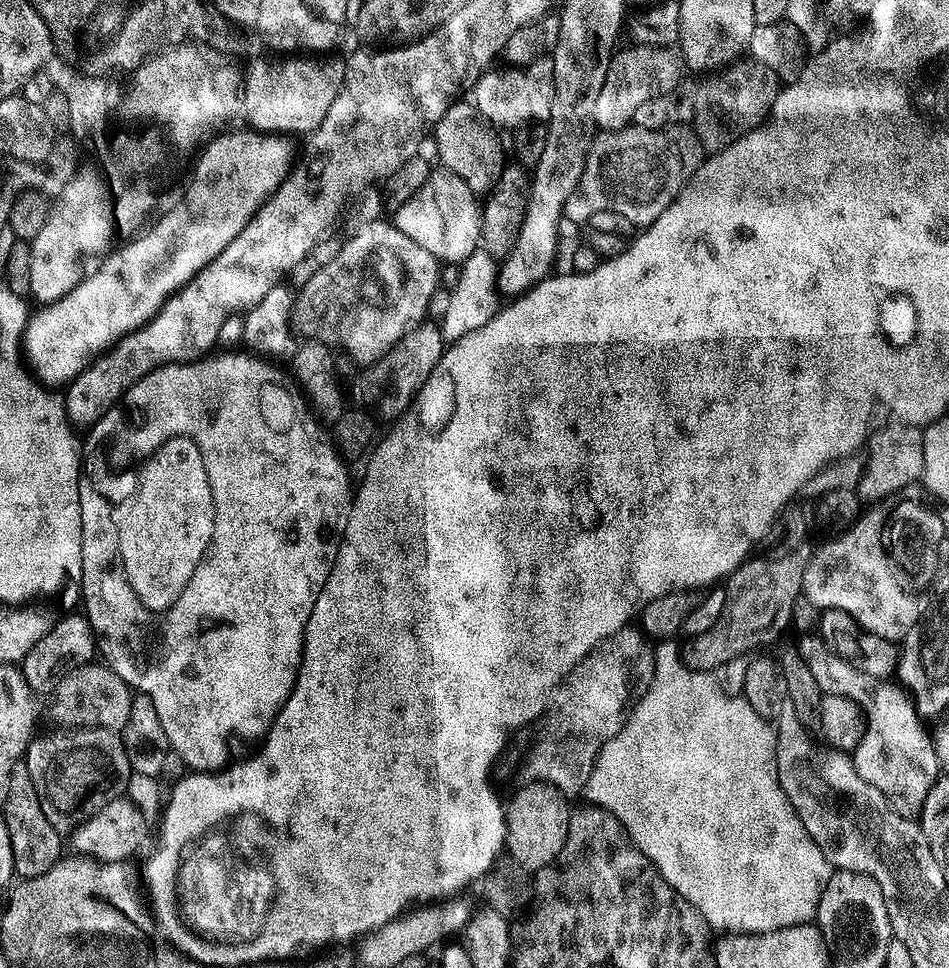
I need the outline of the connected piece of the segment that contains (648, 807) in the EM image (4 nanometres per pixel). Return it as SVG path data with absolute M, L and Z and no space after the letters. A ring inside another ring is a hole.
M660 642L655 645L654 651L656 653L656 669L652 675L650 686L643 689L642 695L635 701L622 730L618 734L614 734L614 738L610 738L610 742L606 742L606 746L602 746L602 750L594 762L594 770L590 774L590 782L586 782L584 787L583 795L586 797L587 803L594 804L597 808L605 808L607 812L618 817L628 835L631 836L633 844L639 848L640 852L649 856L652 864L666 878L666 882L670 882L673 890L679 896L685 896L717 933L773 932L779 928L809 923L816 915L820 895L834 869L814 842L814 838L810 838L810 834L806 830L806 826L802 826L794 806L788 801L784 791L780 789L778 766L776 765L775 727L767 719L757 714L743 695L726 695L716 681L715 675L706 672L691 672L682 662L682 652L677 645L675 648L672 642Z

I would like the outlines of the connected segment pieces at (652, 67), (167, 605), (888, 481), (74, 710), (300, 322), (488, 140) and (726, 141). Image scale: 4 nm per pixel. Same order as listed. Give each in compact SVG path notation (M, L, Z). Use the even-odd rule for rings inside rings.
M631 47L625 52L617 51L612 57L612 65L606 74L602 94L598 94L597 109L594 110L597 129L615 130L629 127L642 102L647 102L649 98L658 98L658 94L666 94L666 90L674 90L674 86L682 79L681 57L671 47Z
M172 432L172 436L164 436L160 444L156 444L156 452L160 452L144 470L142 484L138 496L134 498L132 510L120 508L120 532L122 540L116 540L116 568L120 568L120 576L124 576L124 588L128 588L128 616L136 616L136 624L132 628L164 628L164 620L176 612L176 604L184 600L184 592L192 588L192 580L196 580L196 572L208 564L208 556L212 556L212 544L216 544L216 488L212 488L212 472L208 472L208 460L204 460L204 452L200 452L200 444L196 444L196 436L188 436L188 432Z
M891 422L871 433L866 441L864 473L858 495L864 502L884 502L887 496L903 490L907 484L921 479L924 474L924 434L915 424ZM872 500L872 501L868 501Z
M99 663L84 664L78 670L74 670L56 689L54 699L51 701L52 716L62 727L84 728L83 730L122 730L126 726L130 718L133 689L129 688L126 682L122 682L122 678L118 678L118 674L114 674L111 668Z
M381 218L369 224L359 225L353 231L356 233L344 240L342 250L338 250L338 254L334 254L334 258L330 258L330 262L326 262L326 266L322 266L322 270L318 270L318 274L314 274L314 278L310 278L310 282L306 282L306 286L299 289L292 305L290 324L301 337L303 337L302 335L308 336L304 338L312 342L319 342L325 346L331 346L333 349L349 355L360 366L367 366L376 360L381 360L407 332L414 330L414 326L425 323L428 315L427 303L430 302L431 296L440 284L440 264L433 260L430 250L422 250L422 246L418 246L418 242L410 242L410 238L406 238L406 234L402 234L402 230L398 230L395 223L388 221L387 224L386 220Z
M453 103L446 110L446 114L436 123L436 152L447 171L458 174L466 186L477 194L491 193L501 183L506 172L504 152L500 149L497 133L478 115L471 103Z
M751 58L744 59L699 81L694 127L705 153L726 150L726 146L738 142L738 138L763 124L780 93L782 80L775 69L766 64L757 64Z

